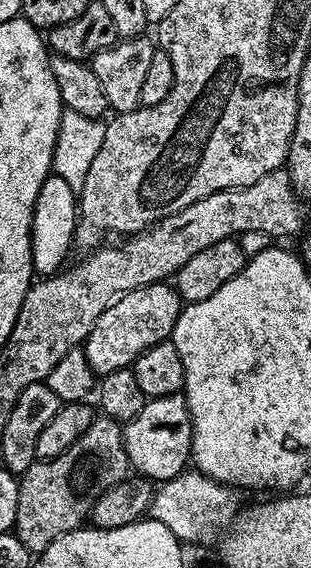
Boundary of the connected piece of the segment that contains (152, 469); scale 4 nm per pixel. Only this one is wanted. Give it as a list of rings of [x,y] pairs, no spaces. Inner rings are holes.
[[[184,394],[148,400],[139,417],[124,424],[125,448],[129,466],[138,476],[158,484],[174,479],[190,466],[193,453],[193,426]]]

